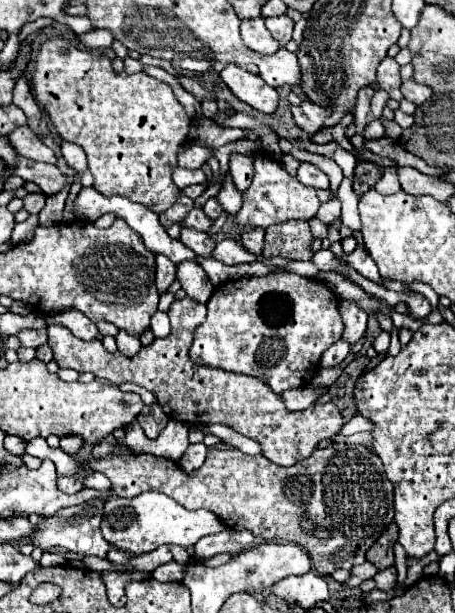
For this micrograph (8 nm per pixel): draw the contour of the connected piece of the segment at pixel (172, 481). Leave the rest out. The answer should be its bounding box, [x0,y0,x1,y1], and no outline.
[83,443,393,575]

